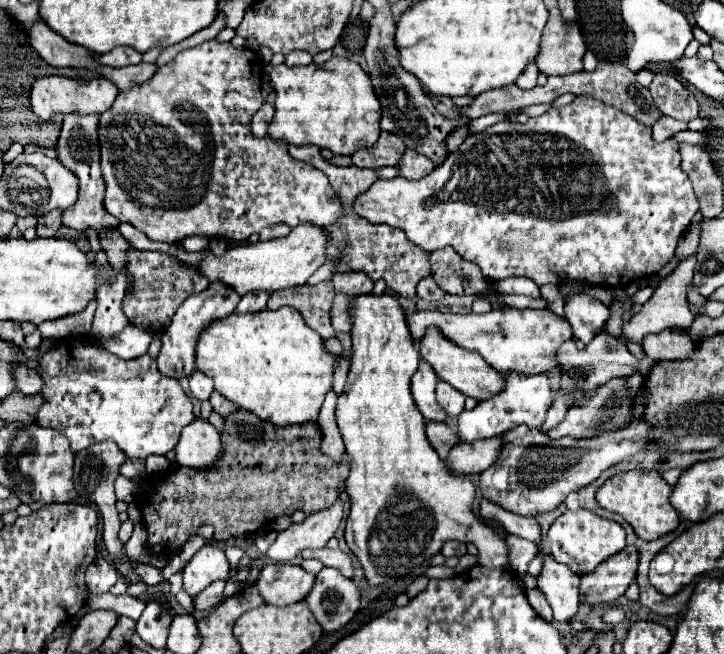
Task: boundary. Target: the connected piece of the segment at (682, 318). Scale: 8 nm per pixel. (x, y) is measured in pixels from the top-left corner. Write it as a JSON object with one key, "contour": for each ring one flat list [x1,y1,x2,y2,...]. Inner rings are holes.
{"contour":[[695,254,687,256,683,260,683,264,679,264,679,272,673,272,671,276,667,276,667,280,663,280,663,284,659,284,655,288,653,298,647,304,643,304,641,312,635,314,629,322,625,322,623,334,621,334,623,344,627,344,627,342,639,344,639,340,643,340,643,336,647,332,661,332,665,328,683,328,683,330,691,328,695,316,687,308,687,284,693,278,693,268,695,268]]}

